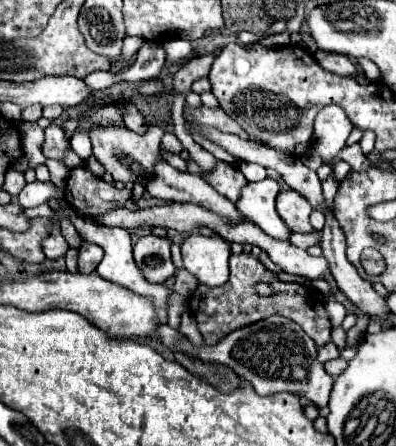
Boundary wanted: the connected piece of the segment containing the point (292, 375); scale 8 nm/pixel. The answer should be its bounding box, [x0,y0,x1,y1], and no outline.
[157,315,333,407]

